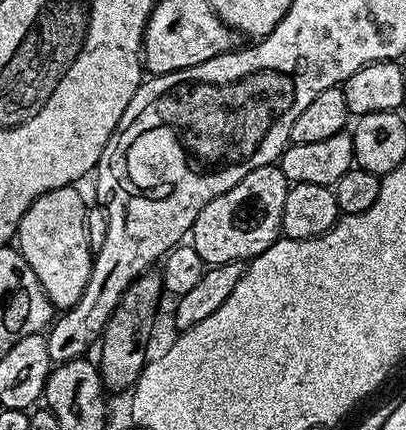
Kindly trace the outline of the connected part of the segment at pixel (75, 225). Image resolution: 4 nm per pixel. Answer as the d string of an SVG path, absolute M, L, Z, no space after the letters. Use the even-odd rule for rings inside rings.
M71 185L36 197L28 213L24 213L16 236L16 249L24 261L28 261L44 293L58 309L74 307L80 301L94 264L95 252L91 248L90 231L86 227L88 206L78 189Z

